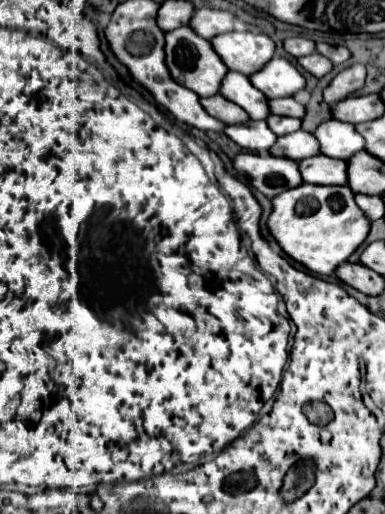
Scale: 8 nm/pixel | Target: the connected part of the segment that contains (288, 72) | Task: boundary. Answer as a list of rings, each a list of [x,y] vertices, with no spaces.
[[[273,57],[263,69],[253,73],[249,81],[267,97],[267,99],[277,99],[277,97],[291,97],[297,91],[305,87],[303,75],[297,71],[295,65],[291,65],[283,57]]]

